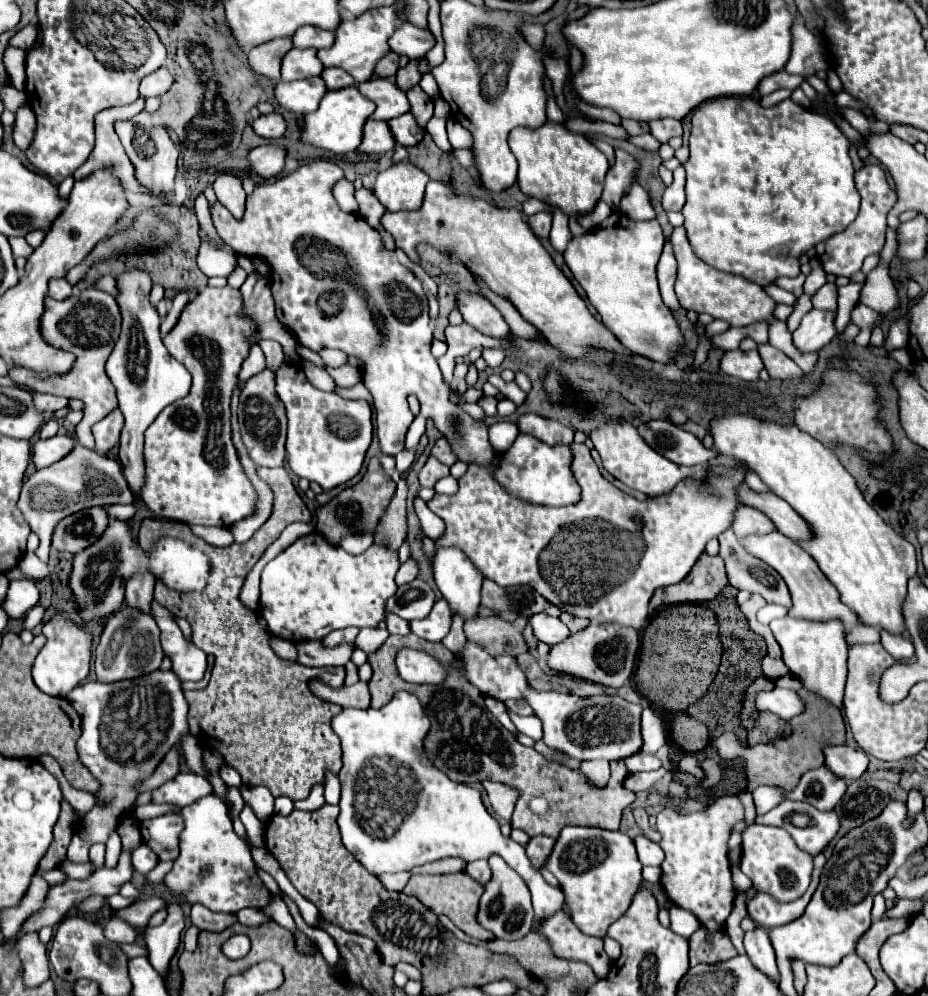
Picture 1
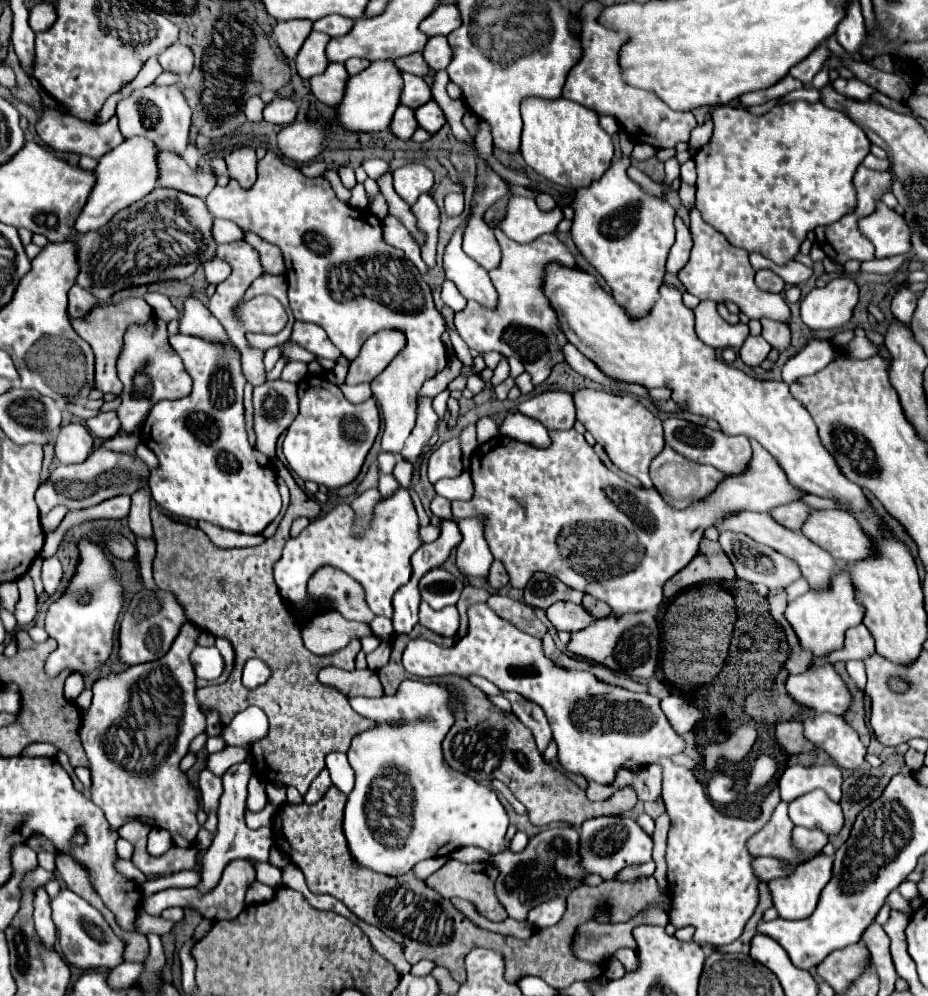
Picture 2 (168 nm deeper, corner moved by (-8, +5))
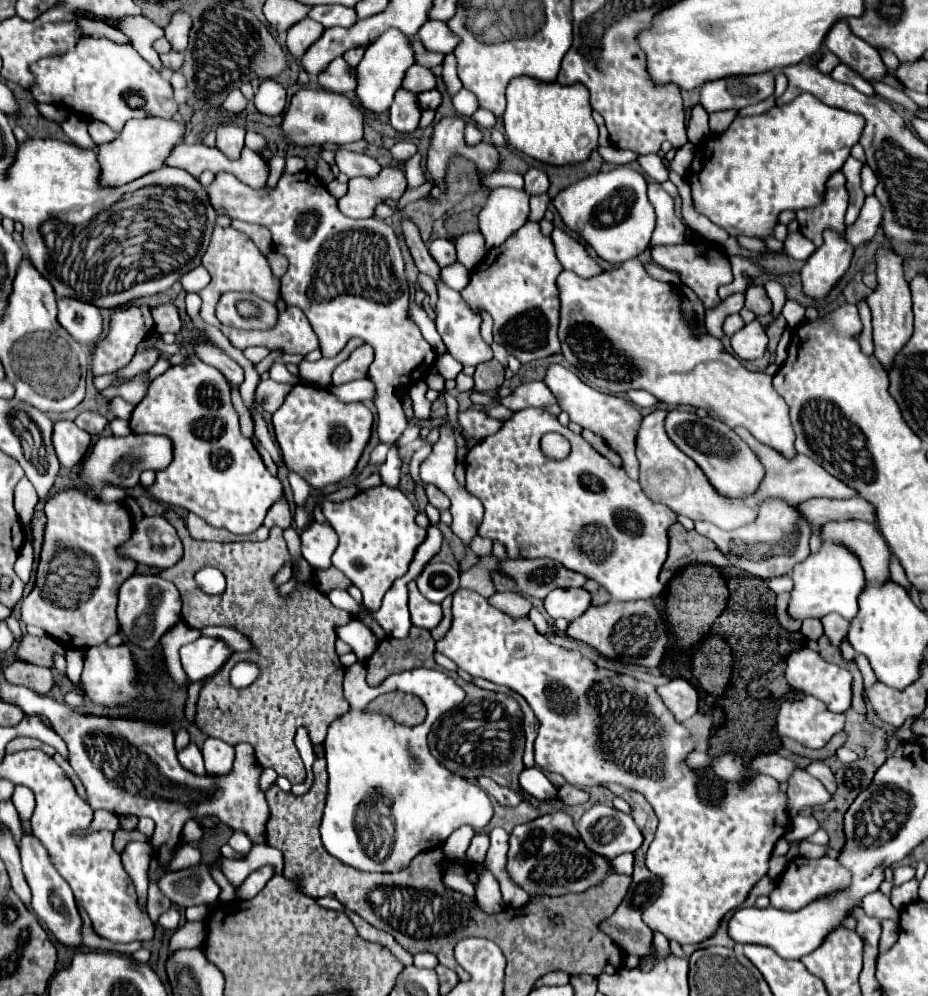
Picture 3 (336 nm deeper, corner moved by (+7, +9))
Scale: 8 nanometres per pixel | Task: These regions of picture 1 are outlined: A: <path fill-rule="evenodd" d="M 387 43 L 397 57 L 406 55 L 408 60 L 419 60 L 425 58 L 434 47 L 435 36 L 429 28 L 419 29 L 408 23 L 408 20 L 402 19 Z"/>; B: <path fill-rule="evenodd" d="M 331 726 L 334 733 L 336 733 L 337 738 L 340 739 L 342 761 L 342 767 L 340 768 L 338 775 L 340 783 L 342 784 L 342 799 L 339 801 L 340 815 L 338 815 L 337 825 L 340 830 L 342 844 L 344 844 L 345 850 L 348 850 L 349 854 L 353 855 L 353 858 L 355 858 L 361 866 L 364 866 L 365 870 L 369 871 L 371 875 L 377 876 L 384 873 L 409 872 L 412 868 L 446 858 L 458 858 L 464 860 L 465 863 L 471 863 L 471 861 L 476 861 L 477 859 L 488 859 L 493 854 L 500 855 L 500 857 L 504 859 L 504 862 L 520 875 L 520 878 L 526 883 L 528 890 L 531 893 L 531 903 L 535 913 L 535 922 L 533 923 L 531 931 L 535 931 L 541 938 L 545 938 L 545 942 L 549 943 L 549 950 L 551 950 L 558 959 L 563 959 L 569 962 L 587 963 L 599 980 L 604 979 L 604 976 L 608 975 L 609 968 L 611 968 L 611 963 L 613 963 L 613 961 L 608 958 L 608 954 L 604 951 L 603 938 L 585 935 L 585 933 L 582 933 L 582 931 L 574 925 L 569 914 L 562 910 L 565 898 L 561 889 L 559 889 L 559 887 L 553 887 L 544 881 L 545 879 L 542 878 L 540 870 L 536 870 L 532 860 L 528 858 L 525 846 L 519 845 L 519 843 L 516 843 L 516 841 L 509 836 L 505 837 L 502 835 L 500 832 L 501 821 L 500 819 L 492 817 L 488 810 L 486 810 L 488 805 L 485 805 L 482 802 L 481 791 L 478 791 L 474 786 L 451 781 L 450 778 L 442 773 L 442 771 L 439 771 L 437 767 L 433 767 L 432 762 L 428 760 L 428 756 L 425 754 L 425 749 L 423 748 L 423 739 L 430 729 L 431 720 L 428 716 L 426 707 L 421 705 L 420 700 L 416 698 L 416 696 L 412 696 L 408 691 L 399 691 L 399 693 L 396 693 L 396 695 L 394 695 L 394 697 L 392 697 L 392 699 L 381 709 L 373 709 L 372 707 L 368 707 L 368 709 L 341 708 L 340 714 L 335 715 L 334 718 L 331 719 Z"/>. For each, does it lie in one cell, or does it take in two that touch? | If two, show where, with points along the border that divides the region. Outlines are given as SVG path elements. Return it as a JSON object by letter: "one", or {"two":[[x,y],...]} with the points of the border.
{"A":"one","B":{"two":[[561,909],[556,909],[551,914],[535,921]]}}

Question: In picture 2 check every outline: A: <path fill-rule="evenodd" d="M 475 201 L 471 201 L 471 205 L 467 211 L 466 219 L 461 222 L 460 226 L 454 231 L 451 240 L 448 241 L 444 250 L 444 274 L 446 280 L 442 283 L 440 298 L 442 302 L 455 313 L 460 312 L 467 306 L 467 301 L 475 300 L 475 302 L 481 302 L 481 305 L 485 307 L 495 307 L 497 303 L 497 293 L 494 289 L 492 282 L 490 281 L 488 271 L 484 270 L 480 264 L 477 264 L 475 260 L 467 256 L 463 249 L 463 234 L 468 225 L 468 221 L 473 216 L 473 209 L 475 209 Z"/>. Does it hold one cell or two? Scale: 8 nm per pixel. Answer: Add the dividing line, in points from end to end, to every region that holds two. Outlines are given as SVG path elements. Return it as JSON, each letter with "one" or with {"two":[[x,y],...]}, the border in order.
{"A":{"two":[[446,279],[449,279],[467,300]]}}

